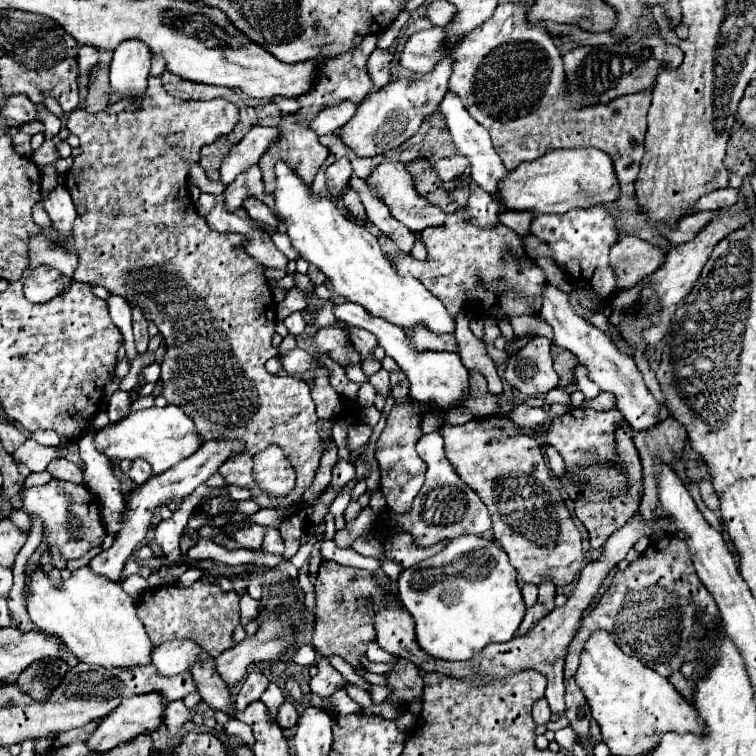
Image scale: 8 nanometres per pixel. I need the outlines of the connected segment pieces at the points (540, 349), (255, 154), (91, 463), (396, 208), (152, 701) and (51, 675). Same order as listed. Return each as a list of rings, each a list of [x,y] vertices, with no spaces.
[[[534,337],[524,349],[510,357],[504,377],[516,391],[530,397],[546,395],[550,389],[558,387],[560,377],[552,367],[550,341],[546,337]]]
[[[252,127],[244,139],[230,149],[230,153],[224,157],[220,167],[220,177],[224,185],[230,185],[240,173],[244,173],[248,167],[256,165],[266,153],[266,147],[274,143],[274,137],[278,137],[278,127]]]
[[[84,433],[78,439],[80,457],[86,463],[84,485],[100,499],[102,503],[102,519],[106,523],[108,533],[116,533],[118,525],[122,525],[122,509],[126,507],[122,485],[116,477],[116,469],[112,461],[94,449],[92,433]]]
[[[396,157],[384,159],[380,165],[376,165],[370,171],[370,175],[366,177],[366,183],[370,189],[376,191],[378,199],[390,209],[390,215],[394,219],[398,219],[402,225],[406,225],[412,233],[420,233],[426,227],[436,227],[436,225],[444,223],[446,213],[440,207],[430,205],[424,197],[418,195],[418,191],[414,189],[414,183],[412,183],[412,175],[408,173],[406,165],[400,159],[396,159]]]
[[[158,693],[136,695],[116,707],[108,717],[104,717],[96,731],[88,737],[86,745],[96,751],[110,751],[114,745],[122,745],[132,737],[158,729],[162,725],[162,713],[166,703]]]
[[[40,659],[34,661],[28,669],[24,669],[16,681],[8,681],[8,683],[18,683],[18,687],[22,689],[22,693],[38,699],[38,701],[46,701],[46,697],[60,685],[62,677],[66,675],[70,667],[60,661],[60,659]]]

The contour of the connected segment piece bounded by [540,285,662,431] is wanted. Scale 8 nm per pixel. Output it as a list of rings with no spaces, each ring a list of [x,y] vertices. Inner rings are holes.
[[[544,285],[540,315],[544,317],[544,321],[548,325],[552,325],[554,335],[556,335],[554,343],[558,347],[566,347],[568,351],[572,351],[578,357],[578,361],[582,365],[586,365],[588,379],[594,381],[600,387],[600,391],[608,391],[608,393],[616,395],[616,407],[624,413],[628,425],[634,431],[642,431],[642,429],[650,429],[650,427],[658,425],[658,421],[660,421],[658,413],[660,413],[662,405],[652,397],[652,393],[644,385],[642,373],[636,369],[636,363],[628,355],[622,355],[618,351],[618,347],[610,341],[610,337],[606,337],[606,333],[596,329],[584,317],[580,317],[572,309],[568,295],[564,291],[560,291],[554,285]]]

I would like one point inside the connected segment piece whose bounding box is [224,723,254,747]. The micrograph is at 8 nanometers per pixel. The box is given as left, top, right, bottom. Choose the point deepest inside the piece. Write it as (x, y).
(242, 730)

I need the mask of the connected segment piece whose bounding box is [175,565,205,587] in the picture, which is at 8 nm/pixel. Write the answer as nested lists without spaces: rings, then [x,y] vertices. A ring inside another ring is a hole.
[[[191,565],[188,570],[182,574],[182,577],[179,577],[179,579],[175,582],[175,585],[178,587],[188,587],[197,580],[201,579],[204,574],[205,571],[203,572],[203,570],[199,567]]]

